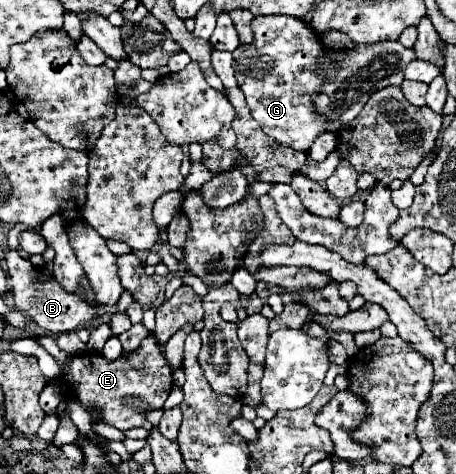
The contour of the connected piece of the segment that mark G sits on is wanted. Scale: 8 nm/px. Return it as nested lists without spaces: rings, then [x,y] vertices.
[[[254,16],[254,42],[240,44],[234,50],[234,72],[240,90],[246,96],[254,120],[279,144],[308,150],[312,142],[326,132],[326,116],[316,112],[312,96],[322,88],[326,76],[318,74],[318,58],[324,48],[318,36],[304,20],[290,16]]]

